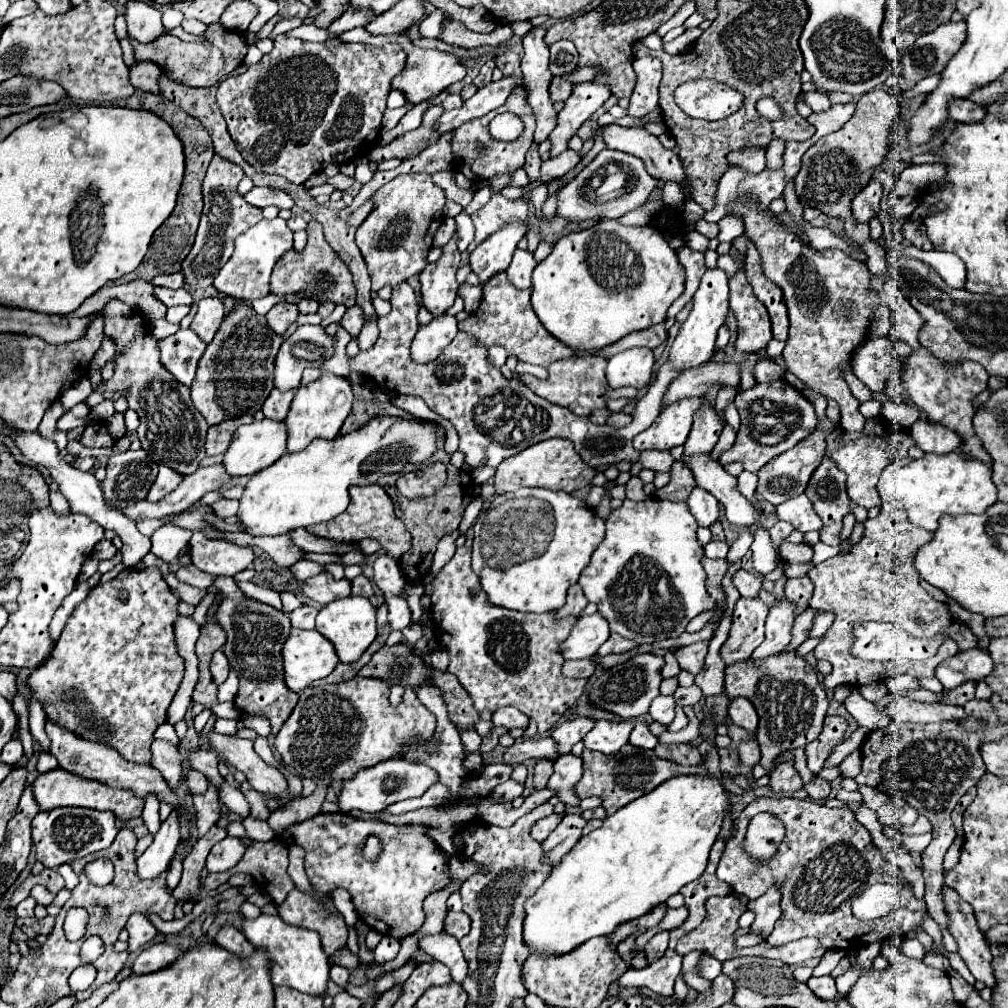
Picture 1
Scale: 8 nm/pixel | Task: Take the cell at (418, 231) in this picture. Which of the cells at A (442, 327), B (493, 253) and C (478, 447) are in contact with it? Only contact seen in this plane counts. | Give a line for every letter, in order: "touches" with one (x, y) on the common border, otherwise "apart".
A: apart
B: apart
C: touches (399, 282)

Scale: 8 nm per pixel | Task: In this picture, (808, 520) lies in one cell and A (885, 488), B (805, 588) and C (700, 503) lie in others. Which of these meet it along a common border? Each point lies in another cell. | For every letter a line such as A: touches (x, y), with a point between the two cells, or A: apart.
A: apart
B: apart
C: apart

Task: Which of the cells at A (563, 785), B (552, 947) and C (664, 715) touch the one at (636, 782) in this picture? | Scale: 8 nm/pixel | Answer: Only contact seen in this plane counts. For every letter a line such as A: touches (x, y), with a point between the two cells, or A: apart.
A: touches (578, 780)
B: touches (655, 789)
C: apart

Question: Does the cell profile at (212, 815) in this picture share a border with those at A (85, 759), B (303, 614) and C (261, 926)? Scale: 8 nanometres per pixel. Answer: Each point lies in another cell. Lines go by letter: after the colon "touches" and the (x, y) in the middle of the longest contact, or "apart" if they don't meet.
A: touches (192, 821)
B: apart
C: apart

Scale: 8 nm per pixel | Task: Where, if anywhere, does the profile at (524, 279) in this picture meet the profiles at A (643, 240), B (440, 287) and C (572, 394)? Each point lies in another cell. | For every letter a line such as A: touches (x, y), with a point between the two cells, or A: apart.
A: touches (531, 275)
B: apart
C: apart

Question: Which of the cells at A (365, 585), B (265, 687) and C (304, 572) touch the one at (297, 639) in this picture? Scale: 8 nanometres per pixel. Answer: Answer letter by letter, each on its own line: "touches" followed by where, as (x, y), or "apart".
A: apart
B: touches (283, 667)
C: apart

